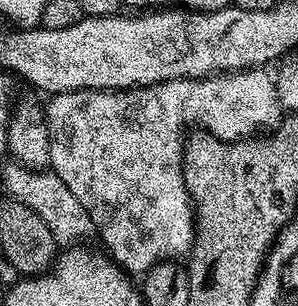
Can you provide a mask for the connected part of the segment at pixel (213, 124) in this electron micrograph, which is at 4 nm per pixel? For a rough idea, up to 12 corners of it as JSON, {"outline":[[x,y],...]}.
{"outline":[[266,67],[46,101],[50,171],[146,274],[197,239],[185,133],[281,119]]}

